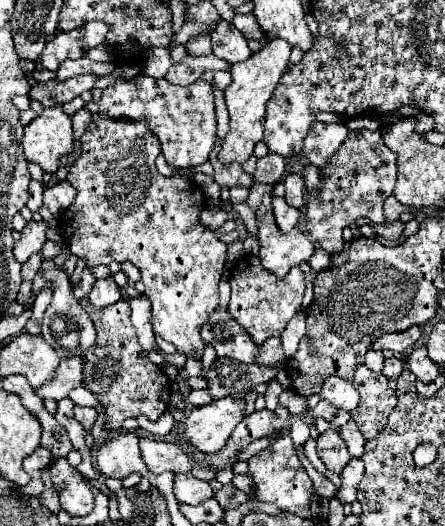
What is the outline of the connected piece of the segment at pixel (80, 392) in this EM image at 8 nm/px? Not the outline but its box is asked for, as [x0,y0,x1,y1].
[70,387,102,413]

